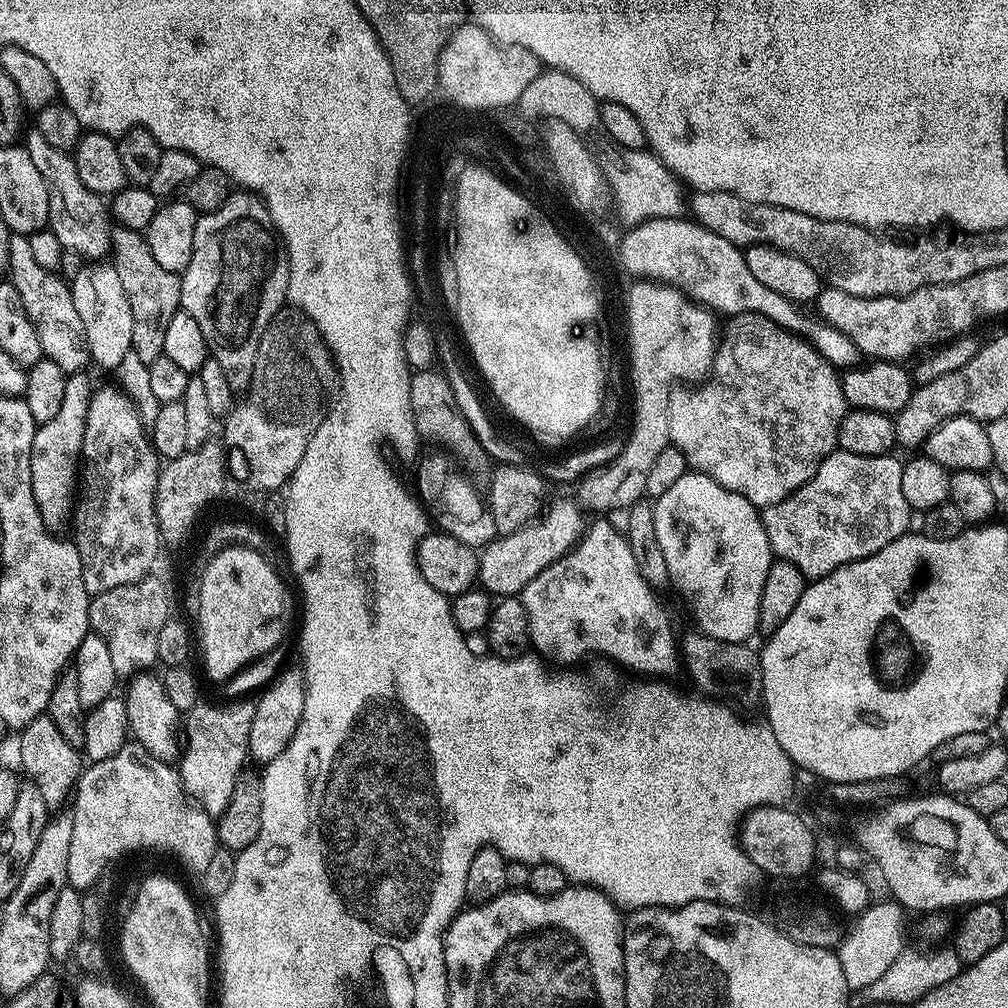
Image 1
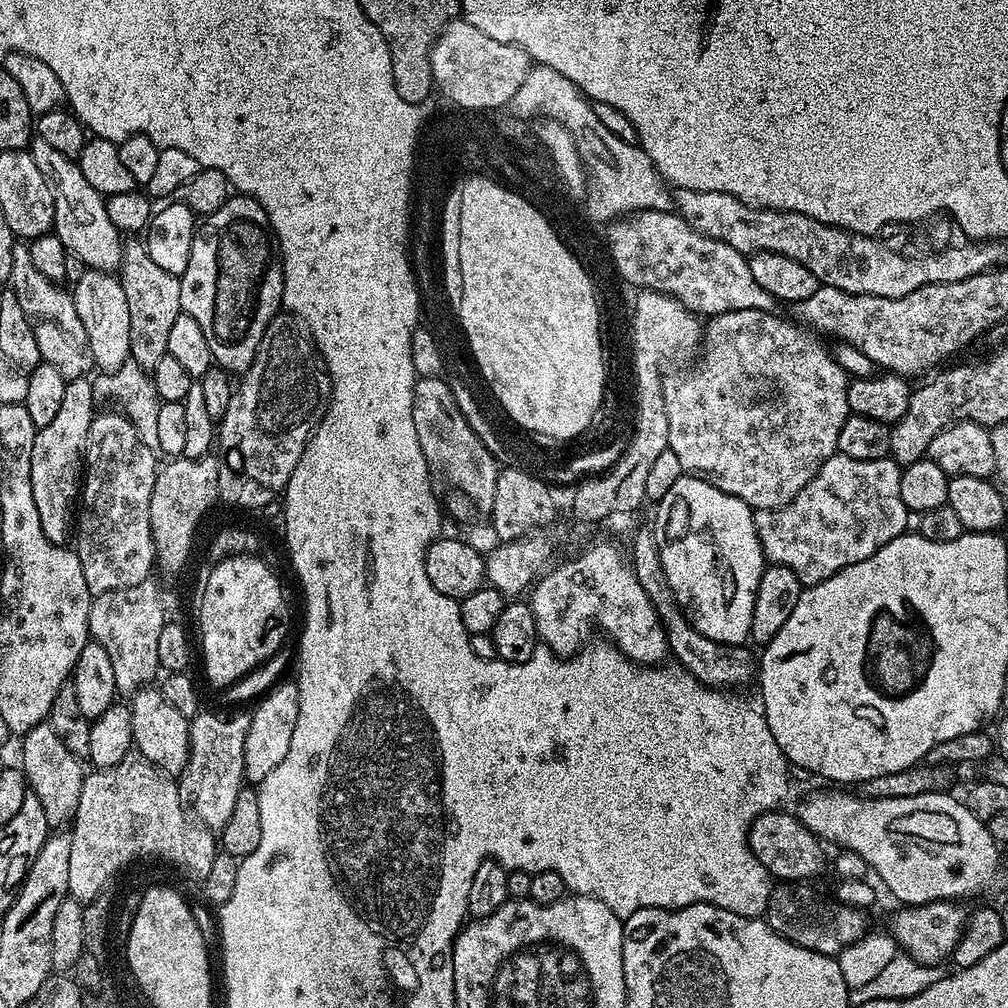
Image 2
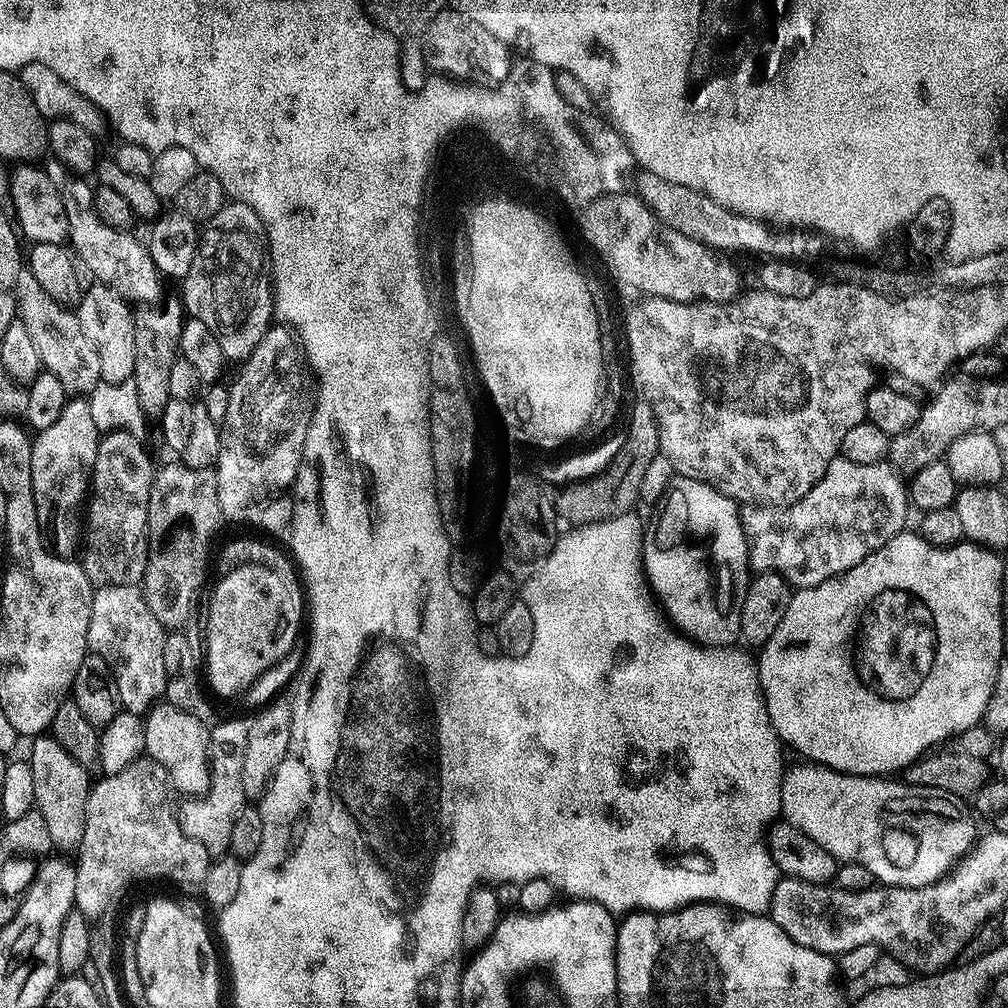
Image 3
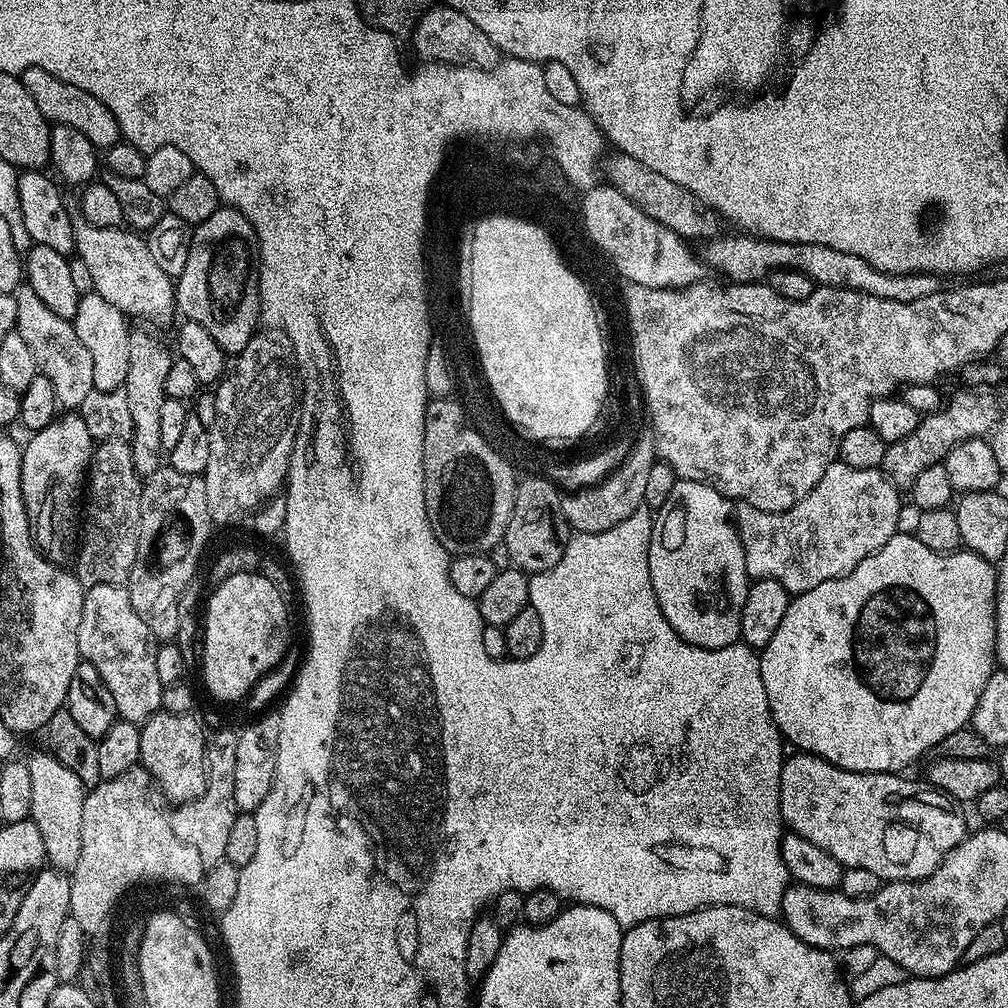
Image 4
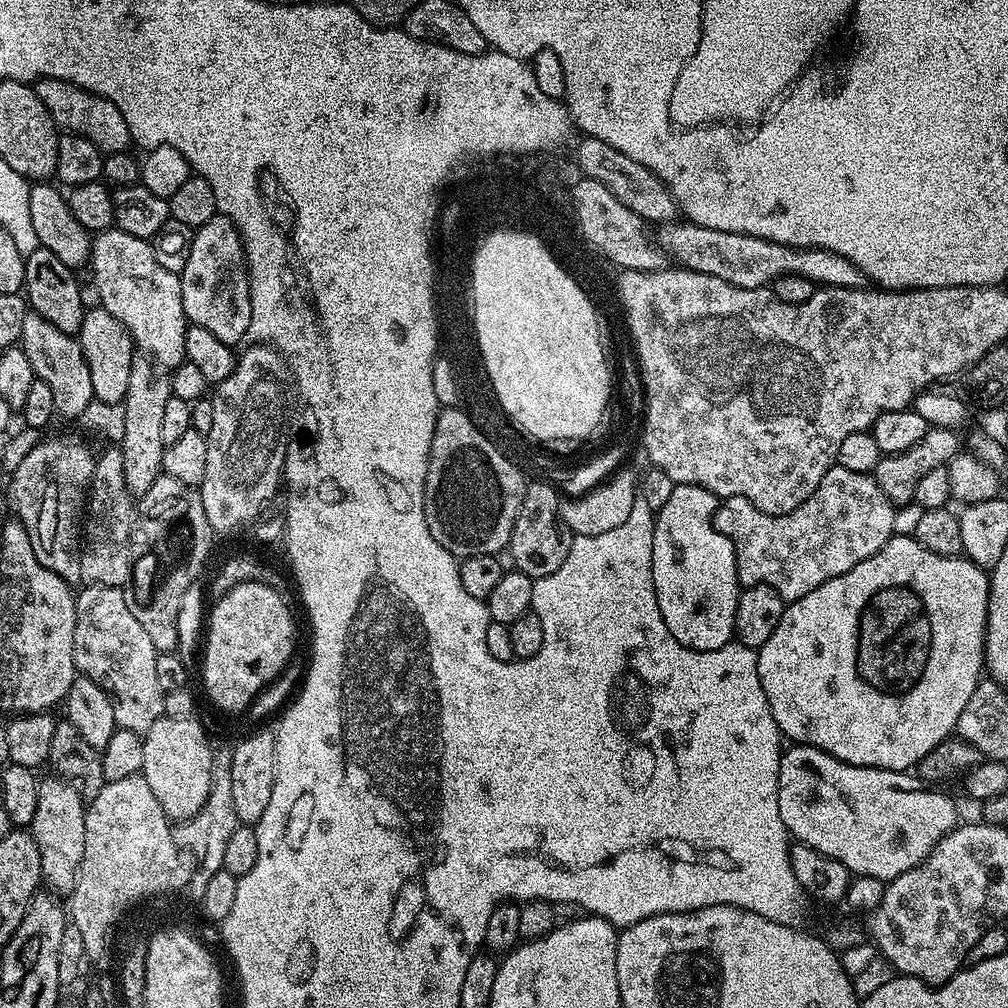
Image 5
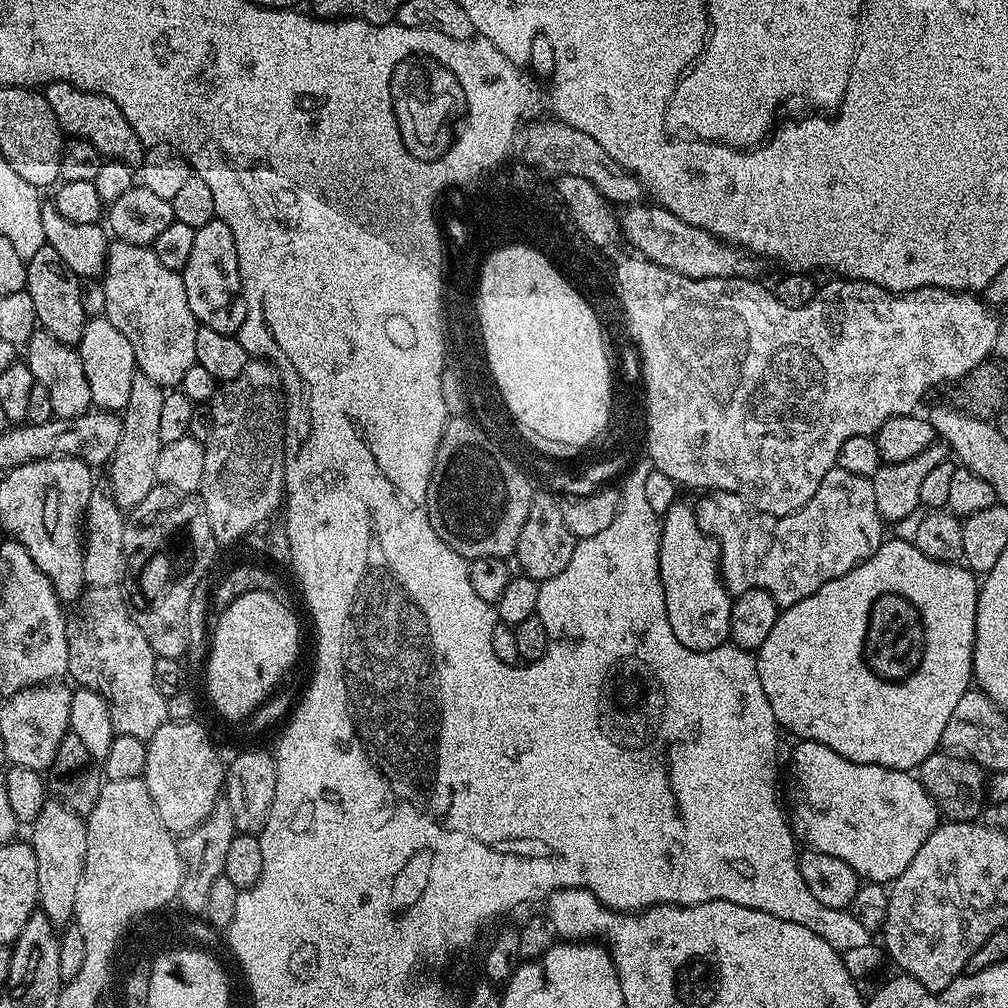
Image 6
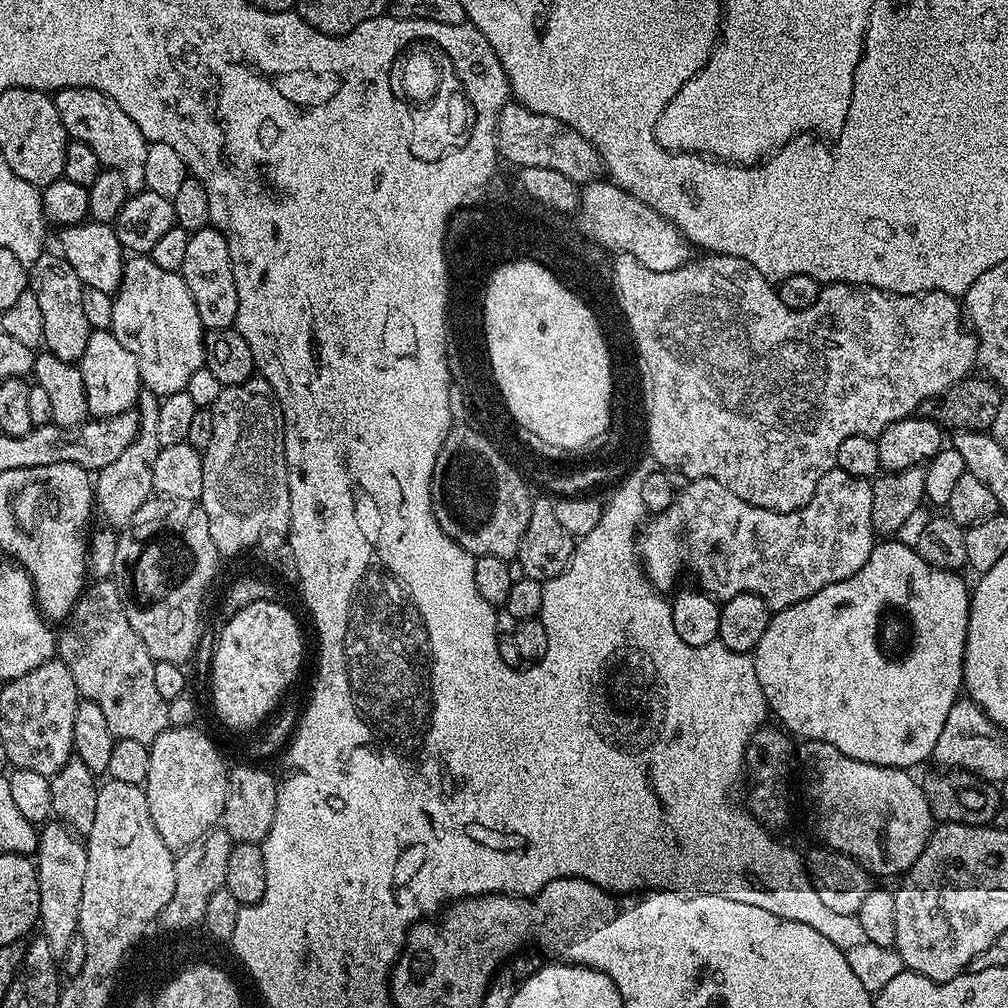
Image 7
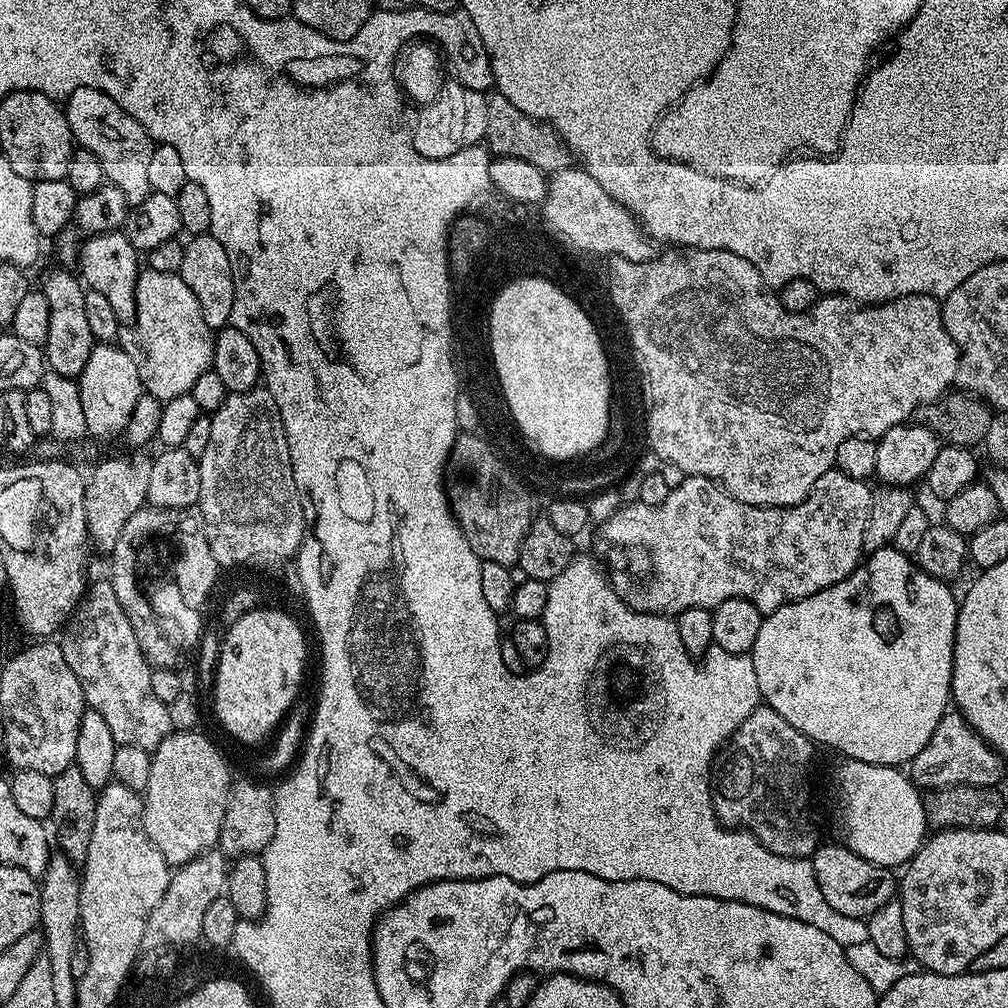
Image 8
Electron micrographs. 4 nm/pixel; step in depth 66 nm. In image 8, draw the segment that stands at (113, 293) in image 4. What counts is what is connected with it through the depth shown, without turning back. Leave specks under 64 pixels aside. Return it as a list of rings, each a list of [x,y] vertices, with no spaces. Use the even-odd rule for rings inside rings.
[[[149,267],[139,273],[135,320],[121,331],[118,344],[130,358],[134,358],[134,366],[138,366],[140,382],[147,395],[162,402],[189,395],[194,382],[211,369],[213,339],[213,329],[208,328],[202,318],[198,298],[194,298],[190,286],[186,286],[181,276]]]

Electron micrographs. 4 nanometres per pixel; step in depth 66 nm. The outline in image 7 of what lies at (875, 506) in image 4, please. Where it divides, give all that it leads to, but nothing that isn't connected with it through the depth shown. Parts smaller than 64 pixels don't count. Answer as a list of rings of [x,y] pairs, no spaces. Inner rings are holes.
[[[831,468],[818,482],[814,490],[814,498],[793,512],[775,512],[769,508],[759,508],[734,494],[734,490],[726,490],[722,482],[714,482],[714,478],[698,478],[689,480],[677,491],[672,501],[668,524],[672,528],[656,528],[653,532],[645,531],[638,547],[643,559],[652,564],[664,564],[664,568],[656,568],[650,572],[651,579],[657,585],[672,584],[676,580],[675,572],[680,568],[680,532],[676,528],[684,527],[684,536],[688,539],[688,548],[696,552],[692,556],[692,564],[696,572],[704,580],[712,580],[706,585],[713,597],[726,601],[734,594],[753,592],[767,602],[773,613],[783,608],[794,606],[810,594],[818,594],[826,586],[834,582],[842,582],[842,578],[850,578],[862,566],[866,566],[866,558],[870,558],[874,547],[874,533],[870,518],[870,498],[872,485],[868,480],[846,474],[842,469]],[[844,524],[848,524],[848,544],[844,544]],[[848,548],[848,560],[840,560],[840,552]]]

